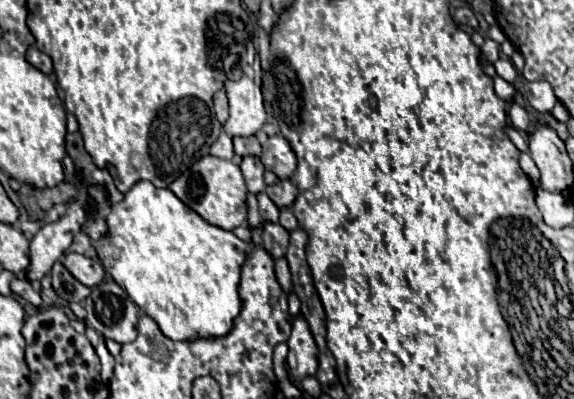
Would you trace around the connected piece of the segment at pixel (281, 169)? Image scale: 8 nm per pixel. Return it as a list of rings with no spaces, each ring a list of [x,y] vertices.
[[[280,134],[268,136],[262,142],[262,164],[266,170],[272,170],[278,178],[290,178],[296,170],[296,156],[288,144],[288,140]]]

